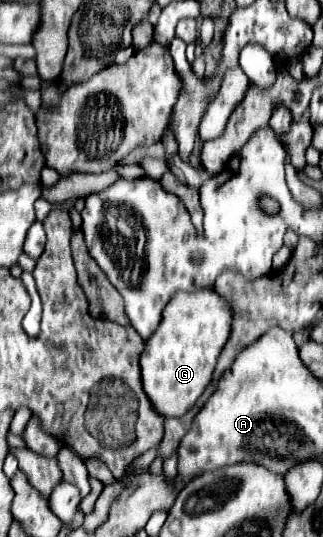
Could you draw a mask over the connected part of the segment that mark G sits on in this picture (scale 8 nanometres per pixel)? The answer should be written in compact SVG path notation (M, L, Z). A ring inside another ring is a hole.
M213 288L177 292L169 300L159 328L145 342L145 350L141 354L143 388L161 416L181 418L205 392L219 352L231 334L231 316L231 304L227 304L227 300L223 300Z

